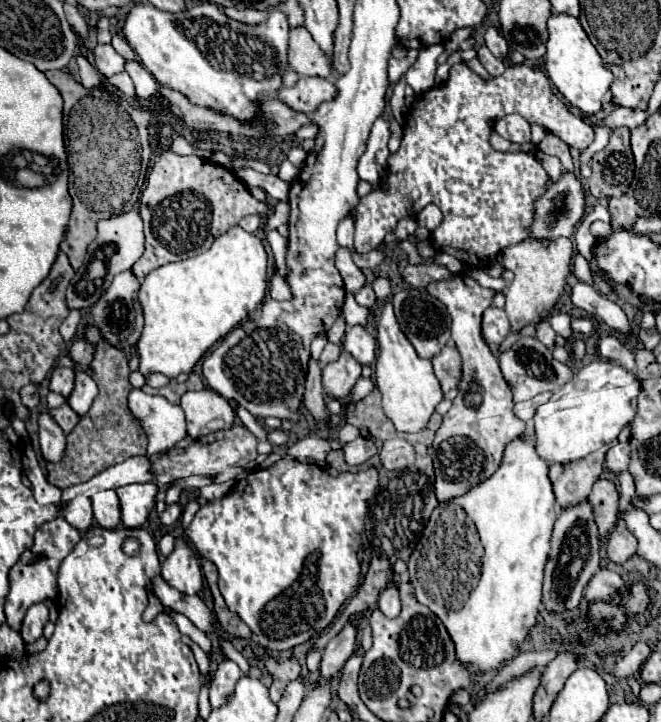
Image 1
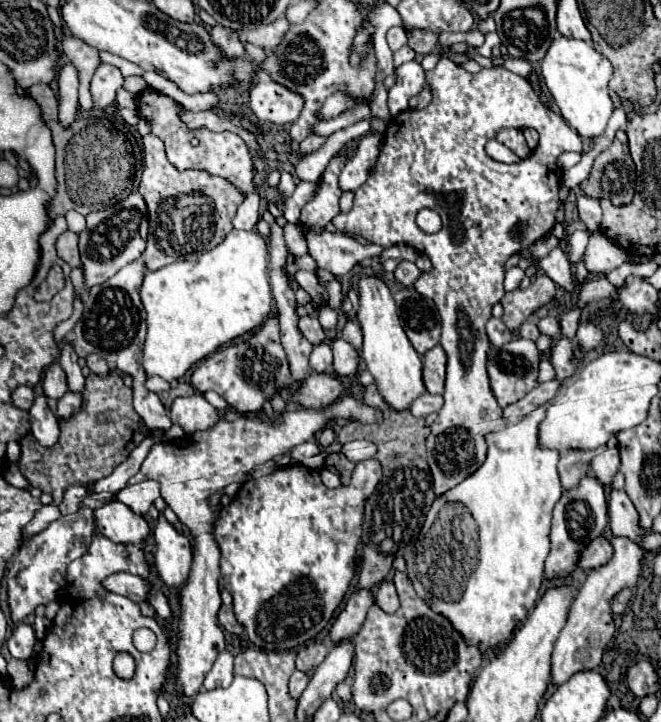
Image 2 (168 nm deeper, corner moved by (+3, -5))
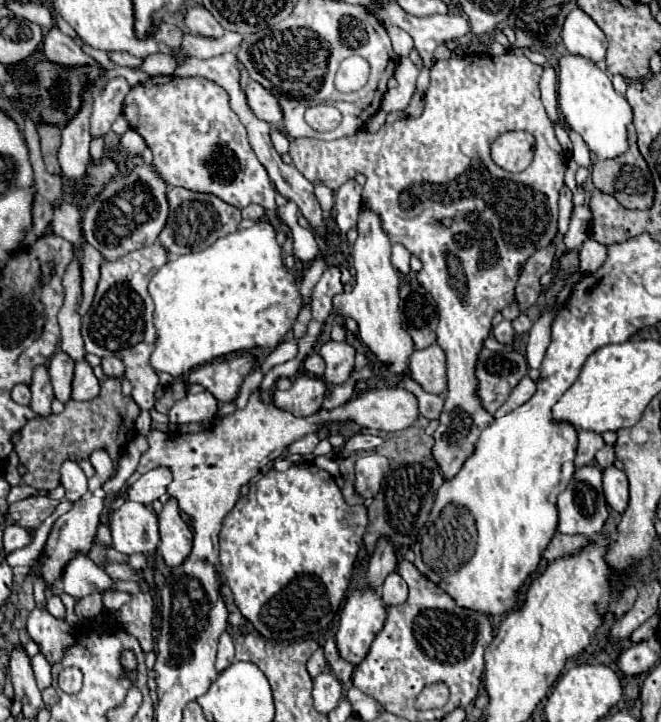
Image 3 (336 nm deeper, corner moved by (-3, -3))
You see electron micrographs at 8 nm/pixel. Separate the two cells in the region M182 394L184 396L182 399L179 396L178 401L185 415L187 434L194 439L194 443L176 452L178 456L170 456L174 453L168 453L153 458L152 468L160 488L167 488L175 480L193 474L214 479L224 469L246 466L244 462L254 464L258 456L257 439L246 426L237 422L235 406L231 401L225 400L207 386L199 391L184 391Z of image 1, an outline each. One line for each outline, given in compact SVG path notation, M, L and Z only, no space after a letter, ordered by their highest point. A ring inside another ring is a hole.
M205 386L202 390L184 391L182 394L179 405L185 415L187 434L194 441L213 432L229 430L236 424L234 404L212 388Z
M236 422L229 430L213 432L210 435L197 438L192 445L176 452L178 456L170 456L174 453L168 453L153 458L152 468L156 475L156 482L160 488L167 488L175 480L192 476L193 474L200 474L214 479L224 469L232 466L246 466L244 462L254 464L258 456L257 444L257 439L253 433L241 422Z

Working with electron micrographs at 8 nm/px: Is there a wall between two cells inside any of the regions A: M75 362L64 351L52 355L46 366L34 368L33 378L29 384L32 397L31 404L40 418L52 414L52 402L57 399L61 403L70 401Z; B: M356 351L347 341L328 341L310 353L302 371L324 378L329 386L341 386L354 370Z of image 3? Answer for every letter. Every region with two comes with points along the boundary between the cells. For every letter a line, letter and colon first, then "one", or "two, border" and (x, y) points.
A: two, border (47, 365), (46, 371), (56, 398)
B: two, border (317, 350), (325, 364), (324, 377)

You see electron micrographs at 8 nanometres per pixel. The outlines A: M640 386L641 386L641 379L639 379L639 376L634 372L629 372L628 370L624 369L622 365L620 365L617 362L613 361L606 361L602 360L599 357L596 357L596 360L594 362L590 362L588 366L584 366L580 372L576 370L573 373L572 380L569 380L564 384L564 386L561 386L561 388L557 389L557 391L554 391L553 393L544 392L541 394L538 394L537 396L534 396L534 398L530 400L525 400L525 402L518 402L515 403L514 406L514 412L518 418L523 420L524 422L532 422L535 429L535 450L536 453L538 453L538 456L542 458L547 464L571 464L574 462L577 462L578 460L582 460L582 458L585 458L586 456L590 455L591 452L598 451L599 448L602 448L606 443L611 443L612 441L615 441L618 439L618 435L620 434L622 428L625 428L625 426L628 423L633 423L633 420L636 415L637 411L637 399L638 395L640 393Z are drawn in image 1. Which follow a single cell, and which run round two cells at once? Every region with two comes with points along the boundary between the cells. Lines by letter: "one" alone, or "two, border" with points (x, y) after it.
A: two, border (551, 393), (548, 399), (535, 410), (532, 421)

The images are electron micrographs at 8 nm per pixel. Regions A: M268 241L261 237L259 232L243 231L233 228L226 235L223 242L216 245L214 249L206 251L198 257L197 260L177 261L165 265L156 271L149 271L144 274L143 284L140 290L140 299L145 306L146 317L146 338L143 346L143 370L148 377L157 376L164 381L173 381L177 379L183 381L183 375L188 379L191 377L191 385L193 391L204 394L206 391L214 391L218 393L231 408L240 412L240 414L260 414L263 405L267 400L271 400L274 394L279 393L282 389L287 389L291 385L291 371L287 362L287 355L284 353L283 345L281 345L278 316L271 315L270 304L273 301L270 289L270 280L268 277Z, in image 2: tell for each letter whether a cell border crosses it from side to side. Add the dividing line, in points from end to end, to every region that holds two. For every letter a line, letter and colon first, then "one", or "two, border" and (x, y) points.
A: two, border (270, 314), (253, 332), (236, 337), (208, 354), (188, 375)

